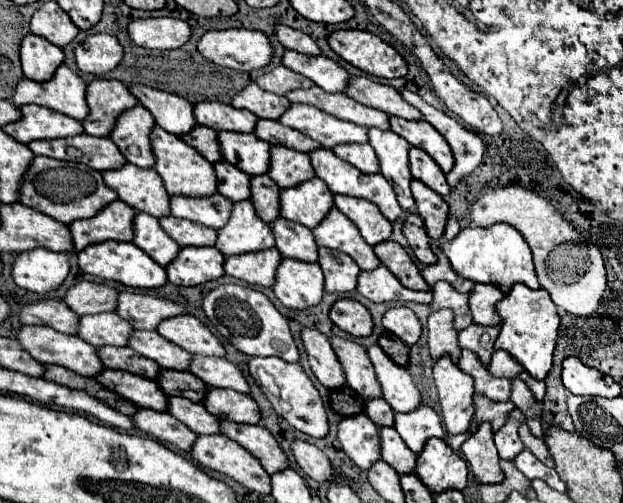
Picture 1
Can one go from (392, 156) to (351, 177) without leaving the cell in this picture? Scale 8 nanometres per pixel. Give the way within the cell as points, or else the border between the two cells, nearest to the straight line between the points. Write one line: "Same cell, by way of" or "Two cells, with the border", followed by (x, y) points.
Two cells, with the border (380, 172), (392, 184), (398, 203), (400, 204), (400, 207), (403, 209), (403, 212)

